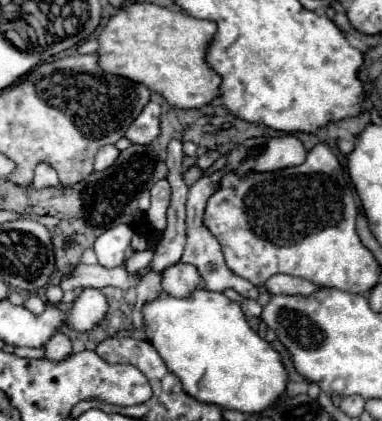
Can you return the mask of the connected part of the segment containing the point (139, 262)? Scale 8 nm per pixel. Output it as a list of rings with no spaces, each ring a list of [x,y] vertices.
[[[149,250],[133,252],[133,256],[125,262],[125,266],[127,266],[127,270],[133,272],[133,274],[147,274],[149,264],[151,264],[151,258],[153,258],[153,252],[149,252]]]

